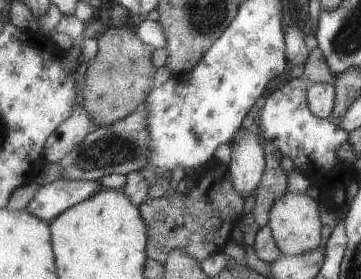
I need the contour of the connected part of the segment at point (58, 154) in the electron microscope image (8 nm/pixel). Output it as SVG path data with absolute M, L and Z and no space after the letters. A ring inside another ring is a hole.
M89 113L74 114L47 138L43 153L48 163L60 162L97 129Z

